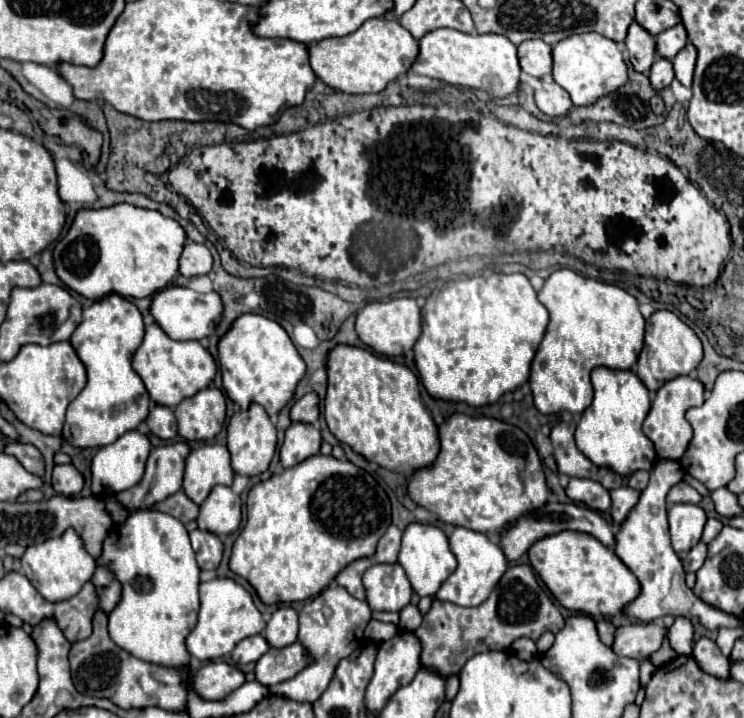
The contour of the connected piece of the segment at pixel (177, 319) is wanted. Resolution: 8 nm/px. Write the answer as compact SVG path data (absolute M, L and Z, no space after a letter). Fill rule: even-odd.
M166 287L154 295L150 313L154 315L156 323L162 327L162 331L170 339L178 339L178 341L202 339L202 337L208 337L214 331L216 323L220 321L222 301L220 301L218 293L214 293L214 291L196 293L194 289L188 289L188 287Z

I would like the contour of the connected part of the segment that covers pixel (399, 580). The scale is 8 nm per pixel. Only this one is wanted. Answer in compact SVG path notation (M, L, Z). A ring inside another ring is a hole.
M372 563L364 573L364 587L372 611L400 611L412 597L412 585L398 563Z

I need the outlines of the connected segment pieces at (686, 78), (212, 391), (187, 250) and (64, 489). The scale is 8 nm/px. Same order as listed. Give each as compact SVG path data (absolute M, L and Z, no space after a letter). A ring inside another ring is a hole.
M686 43L684 49L672 59L672 65L674 65L676 79L684 87L690 87L692 85L692 75L694 75L694 65L696 65L696 49L694 49L694 45Z
M206 387L176 407L178 435L184 441L212 441L226 419L226 401L220 389Z
M186 243L180 255L180 273L184 277L206 275L212 269L212 255L202 243Z
M56 465L52 471L52 487L62 495L78 495L84 487L84 477L74 465Z

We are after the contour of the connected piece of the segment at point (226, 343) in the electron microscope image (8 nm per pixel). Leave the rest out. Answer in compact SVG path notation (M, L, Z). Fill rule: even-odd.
M258 313L240 315L218 341L218 361L222 387L228 397L242 409L250 401L260 403L268 413L278 413L294 395L298 381L306 373L306 365L298 355L288 333L272 319Z

